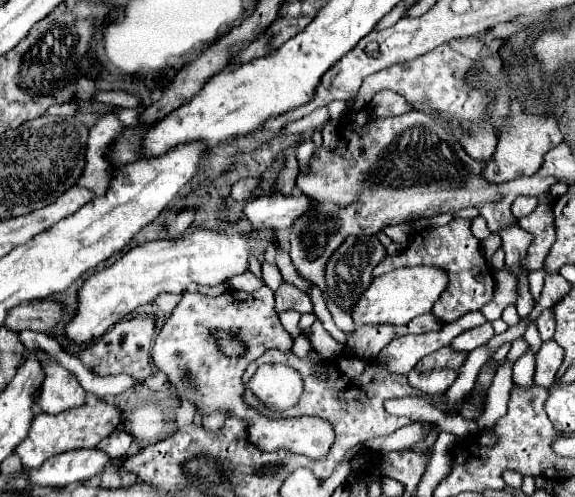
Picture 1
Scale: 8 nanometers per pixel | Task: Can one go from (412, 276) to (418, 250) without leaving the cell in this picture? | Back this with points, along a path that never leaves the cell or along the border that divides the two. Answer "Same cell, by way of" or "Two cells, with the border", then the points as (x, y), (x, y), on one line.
Two cells, with the border (374, 278), (403, 267), (417, 265), (430, 265), (445, 270), (448, 272), (449, 284), (446, 291), (443, 291), (439, 300), (433, 305), (432, 312)

